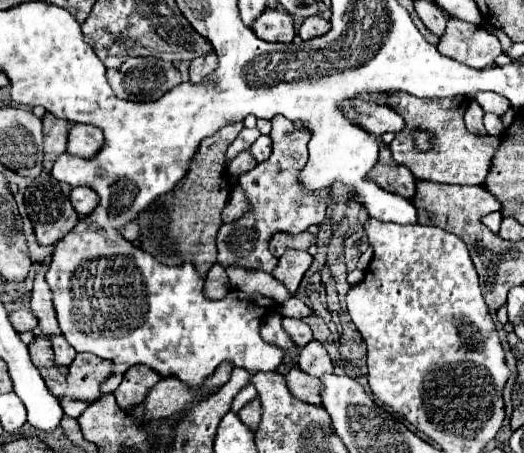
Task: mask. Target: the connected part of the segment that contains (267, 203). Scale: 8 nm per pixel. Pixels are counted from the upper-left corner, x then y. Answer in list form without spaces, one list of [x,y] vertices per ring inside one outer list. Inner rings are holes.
[[[275,116],[271,124],[273,124],[271,158],[267,162],[257,164],[251,172],[239,178],[239,184],[251,202],[251,210],[243,218],[231,224],[223,224],[217,234],[217,250],[219,250],[217,262],[223,268],[235,264],[247,270],[271,272],[277,264],[277,260],[273,260],[269,252],[269,240],[275,232],[303,232],[311,224],[323,222],[325,202],[313,192],[305,192],[297,180],[299,172],[307,162],[307,142],[311,134],[305,130],[295,130],[285,116]],[[247,228],[253,230],[249,230],[247,234]]]

